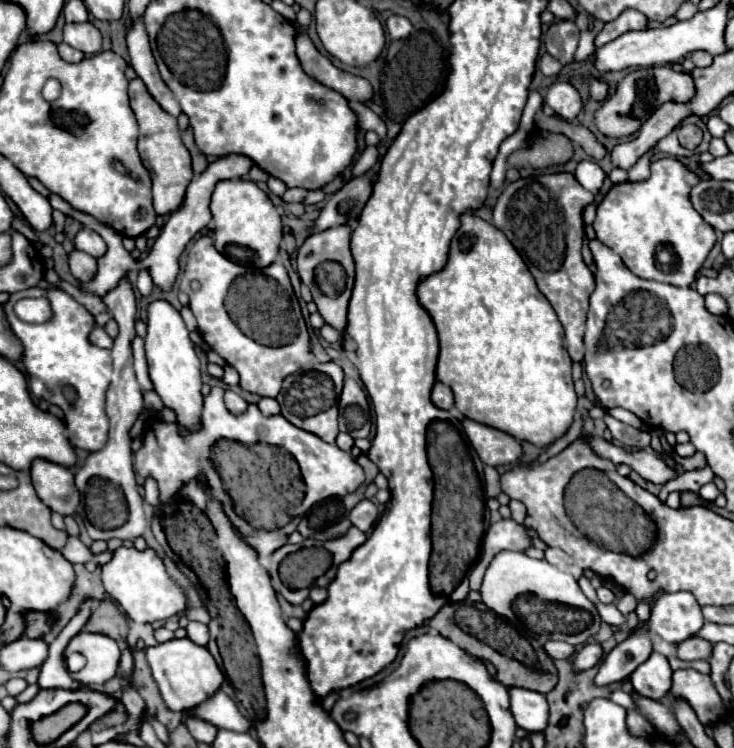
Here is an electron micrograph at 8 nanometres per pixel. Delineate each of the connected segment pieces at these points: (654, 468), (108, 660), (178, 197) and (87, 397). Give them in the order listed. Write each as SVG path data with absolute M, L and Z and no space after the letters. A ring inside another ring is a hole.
M590 436L590 444L598 456L608 458L614 464L628 464L646 482L662 486L662 484L678 478L678 472L674 468L670 468L660 456L656 456L650 450L624 450L624 448L610 444L610 442L596 438L596 436Z
M78 632L66 646L66 654L70 652L80 652L88 660L88 664L80 672L72 674L84 686L104 684L118 674L122 650L116 640L104 634Z
M140 78L130 80L130 106L138 118L140 124L140 138L138 138L138 150L142 156L144 166L148 168L148 172L152 174L152 194L154 194L154 210L164 216L164 214L172 214L176 212L176 208L180 208L182 200L184 200L184 192L186 186L192 180L192 160L190 160L190 152L186 150L182 138L180 138L180 130L176 124L174 116L168 116L168 112L164 112L160 108L160 104L152 98L152 94L148 92L146 84Z
M28 288L10 294L10 300L4 304L8 314L8 322L24 344L24 366L28 372L30 392L36 398L44 398L64 412L64 420L68 426L68 438L76 448L96 452L104 448L108 442L108 416L104 412L104 396L108 384L112 382L112 354L110 350L98 348L88 342L88 334L94 328L94 316L78 304L72 296L58 288L42 290L42 288ZM46 296L52 304L54 318L48 324L28 324L22 322L14 314L14 304L20 298L40 298ZM64 386L72 386L76 390L76 400L68 402L64 396Z

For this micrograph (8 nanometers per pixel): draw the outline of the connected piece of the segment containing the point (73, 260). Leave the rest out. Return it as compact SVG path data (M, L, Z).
M74 250L70 254L70 270L78 280L92 280L92 276L96 276L96 264L96 258L86 252Z

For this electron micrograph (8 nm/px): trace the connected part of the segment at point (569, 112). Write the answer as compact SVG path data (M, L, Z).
M556 82L548 88L546 100L544 100L560 118L574 120L582 110L582 98L580 92L570 82Z

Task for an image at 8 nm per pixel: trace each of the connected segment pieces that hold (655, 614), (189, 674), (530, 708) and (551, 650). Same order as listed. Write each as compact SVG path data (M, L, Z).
M660 592L652 602L648 624L664 642L680 644L704 626L704 618L690 592Z
M190 638L156 644L146 650L146 658L160 694L170 710L188 712L196 708L196 704L202 704L204 700L208 700L208 696L216 694L224 682L224 674L208 648L194 644Z
M510 688L510 710L514 720L526 732L544 732L548 726L548 702L544 694L524 690L524 688Z
M546 642L544 648L550 654L550 658L554 658L554 660L558 660L558 658L568 660L576 654L576 648L572 644L566 644L566 642Z

